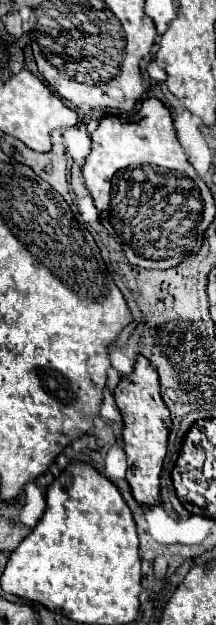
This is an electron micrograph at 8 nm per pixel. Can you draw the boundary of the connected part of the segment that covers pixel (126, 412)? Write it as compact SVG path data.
M137 357L135 371L129 377L123 377L119 387L115 389L115 403L123 415L123 441L127 453L127 481L131 485L131 493L141 507L161 505L161 485L159 473L167 455L167 437L171 429L169 409L159 395L159 379L157 371L145 357Z

